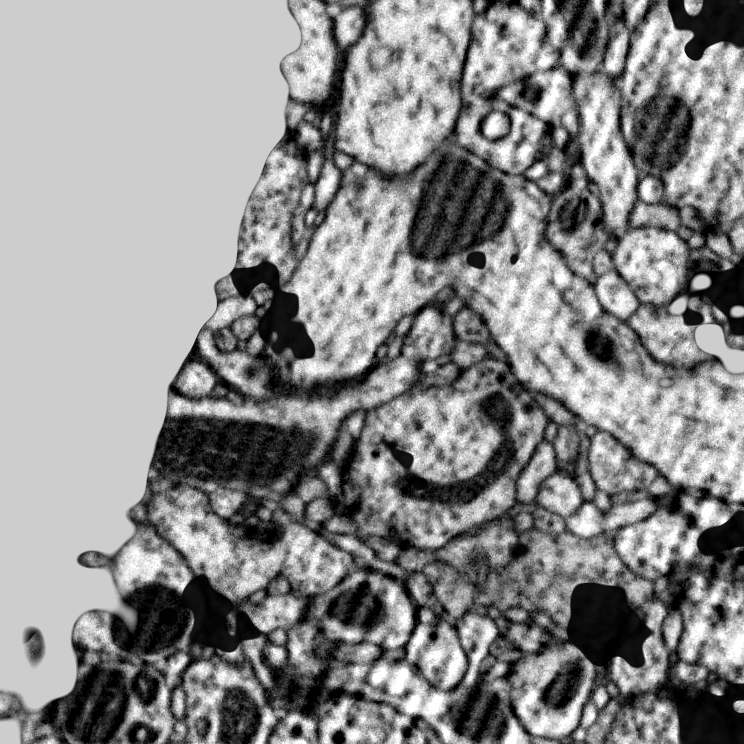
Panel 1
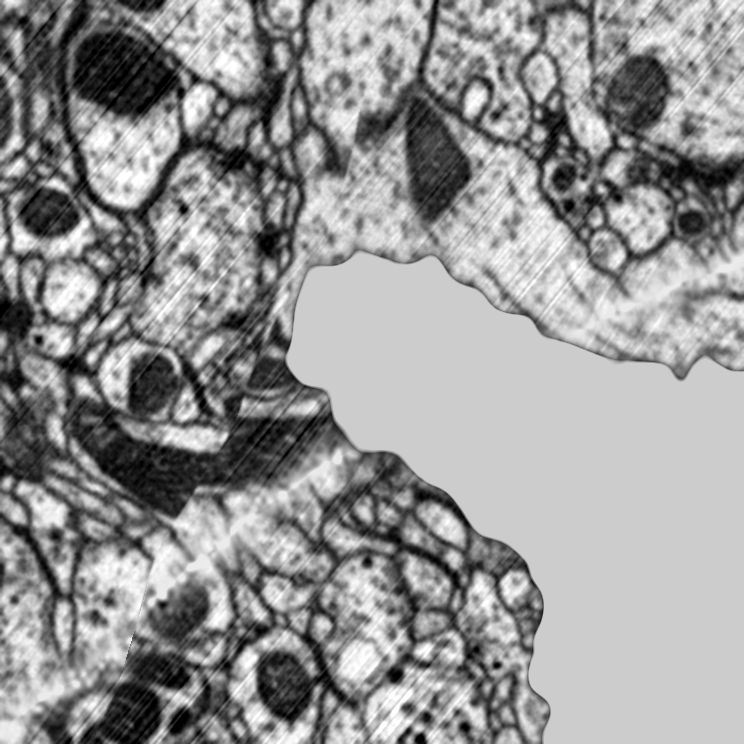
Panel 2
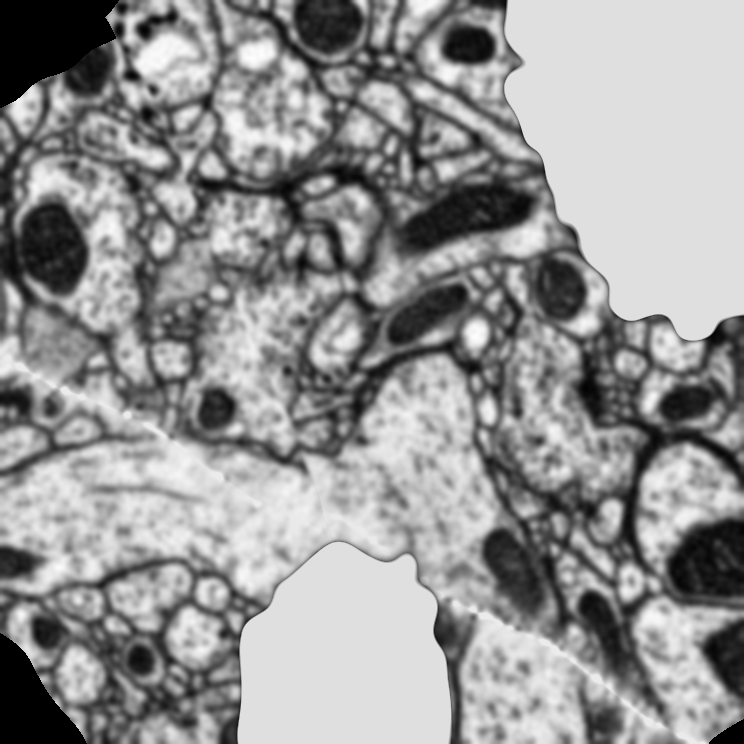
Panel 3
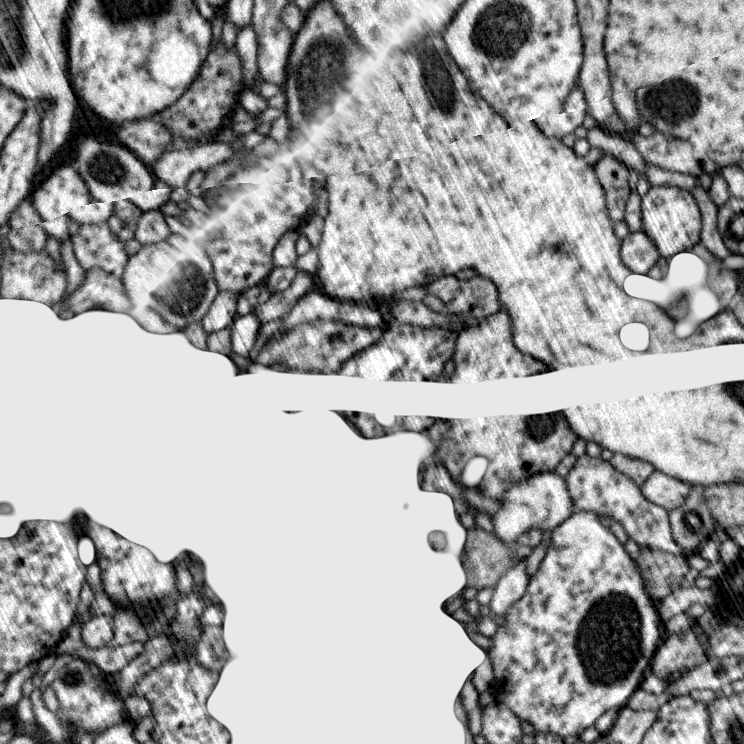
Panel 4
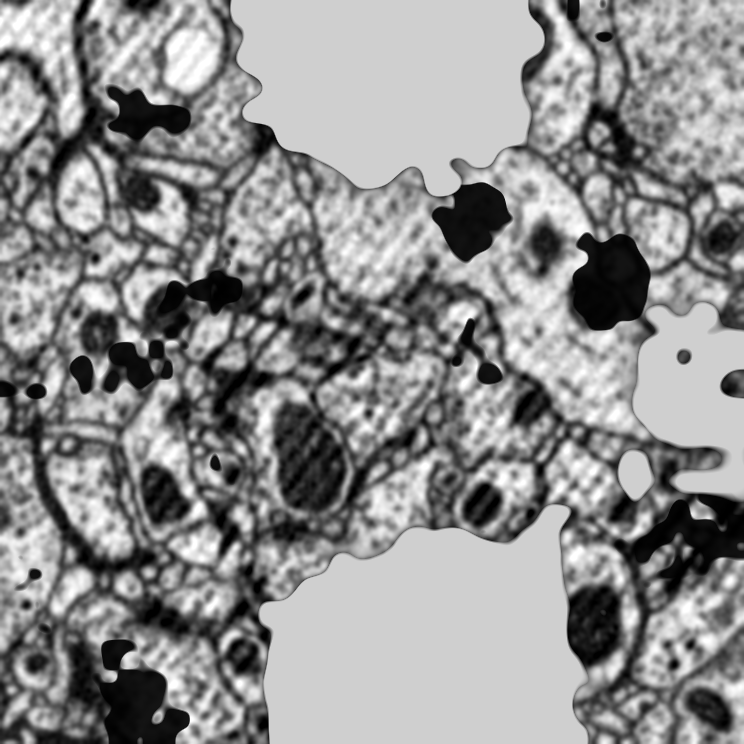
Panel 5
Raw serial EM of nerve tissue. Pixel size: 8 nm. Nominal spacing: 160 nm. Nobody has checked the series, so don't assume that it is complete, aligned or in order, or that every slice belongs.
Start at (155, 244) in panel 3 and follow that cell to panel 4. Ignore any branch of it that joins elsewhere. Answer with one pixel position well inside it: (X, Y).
(510, 588)

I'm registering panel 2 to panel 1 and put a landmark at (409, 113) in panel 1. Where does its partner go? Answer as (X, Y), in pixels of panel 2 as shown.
(383, 98)

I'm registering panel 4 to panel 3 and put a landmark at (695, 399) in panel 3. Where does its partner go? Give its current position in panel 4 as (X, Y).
(80, 159)

